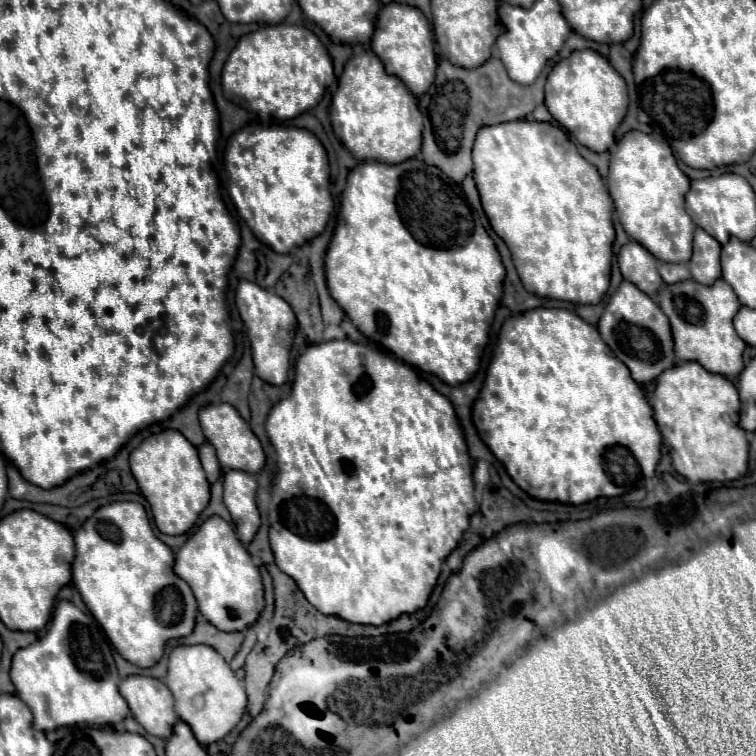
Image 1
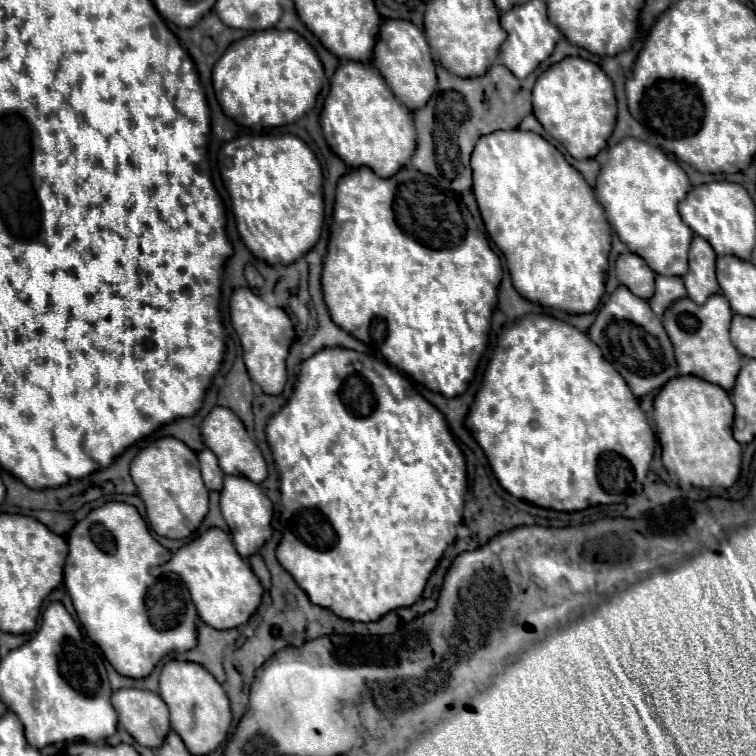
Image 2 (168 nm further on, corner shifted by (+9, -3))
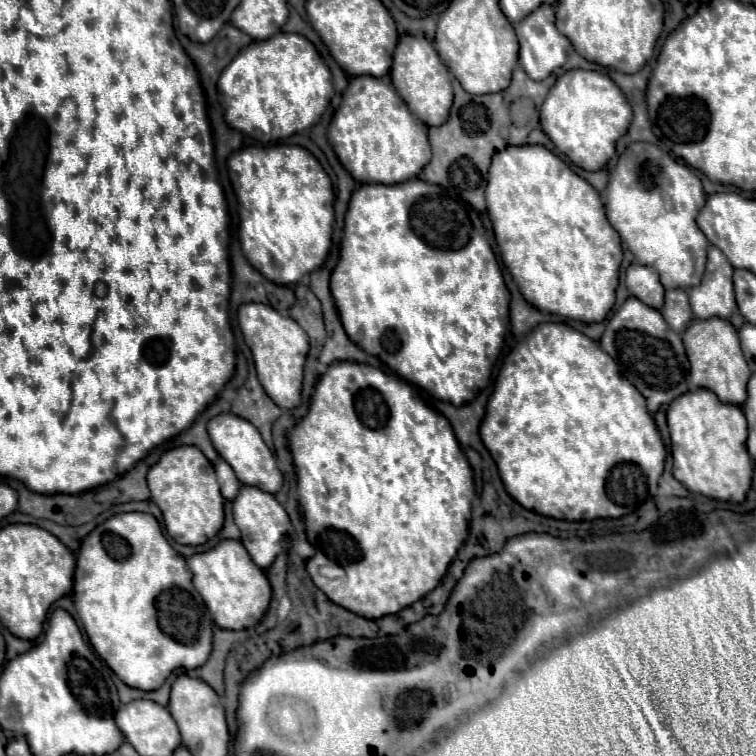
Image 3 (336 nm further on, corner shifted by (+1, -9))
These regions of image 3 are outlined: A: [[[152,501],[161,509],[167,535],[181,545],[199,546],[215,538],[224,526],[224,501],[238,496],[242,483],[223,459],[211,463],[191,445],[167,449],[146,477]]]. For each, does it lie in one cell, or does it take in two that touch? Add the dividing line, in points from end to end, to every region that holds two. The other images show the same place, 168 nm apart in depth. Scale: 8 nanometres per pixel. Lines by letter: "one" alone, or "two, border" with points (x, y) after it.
A: two, border (214, 463), (213, 468), (219, 491), (225, 499)

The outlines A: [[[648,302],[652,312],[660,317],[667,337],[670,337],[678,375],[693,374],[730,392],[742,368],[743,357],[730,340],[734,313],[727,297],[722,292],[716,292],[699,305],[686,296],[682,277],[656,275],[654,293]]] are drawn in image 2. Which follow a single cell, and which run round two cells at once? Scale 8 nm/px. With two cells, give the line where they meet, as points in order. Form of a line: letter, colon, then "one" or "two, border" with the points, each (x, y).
A: two, border (685, 295), (683, 294), (675, 299), (664, 310), (661, 317)

